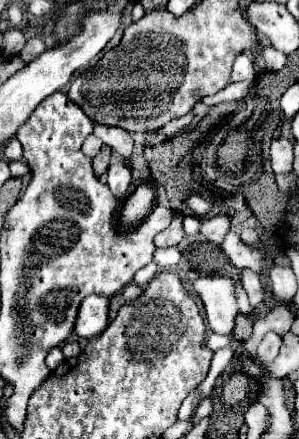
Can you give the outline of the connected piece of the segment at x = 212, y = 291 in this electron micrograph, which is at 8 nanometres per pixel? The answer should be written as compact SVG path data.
M203 276L193 282L193 288L205 304L209 328L217 334L233 334L235 316L239 314L235 282L227 276Z

